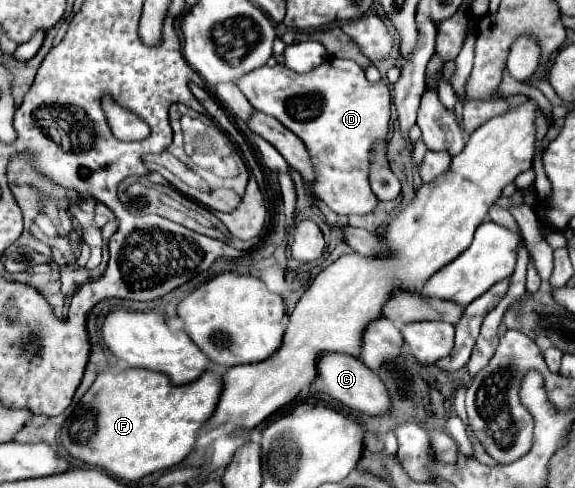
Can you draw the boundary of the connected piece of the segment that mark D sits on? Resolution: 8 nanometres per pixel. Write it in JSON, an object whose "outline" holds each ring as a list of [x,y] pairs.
{"outline":[[[332,58],[306,74],[294,74],[282,64],[276,64],[274,68],[262,66],[242,76],[238,86],[254,108],[280,120],[306,144],[318,172],[314,190],[336,214],[350,216],[374,212],[378,198],[370,188],[370,154],[376,142],[386,142],[390,122],[390,90],[384,82],[370,84],[364,78],[364,70],[354,60]]]}

